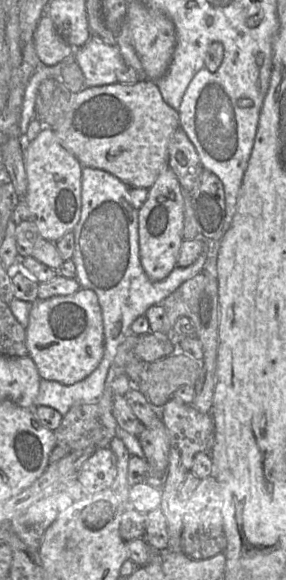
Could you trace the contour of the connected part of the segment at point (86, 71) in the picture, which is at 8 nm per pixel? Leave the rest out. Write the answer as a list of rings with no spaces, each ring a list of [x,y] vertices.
[[[92,37],[76,50],[74,58],[83,72],[85,87],[118,82],[117,70],[124,63],[117,45],[107,45]]]

